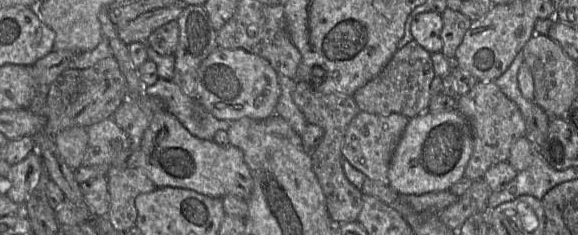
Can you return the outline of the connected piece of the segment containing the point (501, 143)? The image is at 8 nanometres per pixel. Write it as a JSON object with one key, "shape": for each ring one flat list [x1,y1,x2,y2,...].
{"shape":[[478,81,467,94,458,97,457,109,469,122,473,136,473,151,464,176,479,181,491,166,508,161,512,145,525,136,526,123,518,105,495,82]]}

